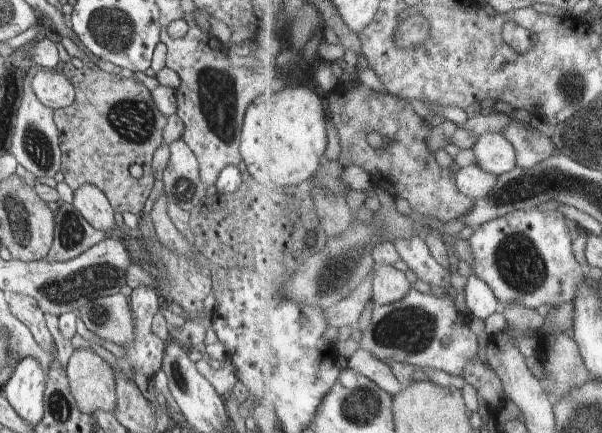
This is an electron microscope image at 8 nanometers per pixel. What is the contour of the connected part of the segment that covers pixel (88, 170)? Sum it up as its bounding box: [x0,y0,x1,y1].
[54,62,167,218]

